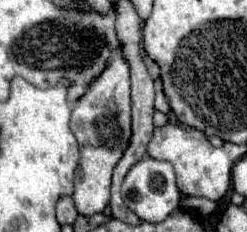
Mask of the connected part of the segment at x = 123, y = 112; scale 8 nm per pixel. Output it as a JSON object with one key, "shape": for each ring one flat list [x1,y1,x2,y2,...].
{"shape":[[118,50,112,52,104,72,88,86,86,94,74,104,70,126,80,144,80,154,82,154,74,180,76,188,72,198,82,216,92,216,108,206,112,170,120,162,132,136,130,74,128,74,128,64]]}

